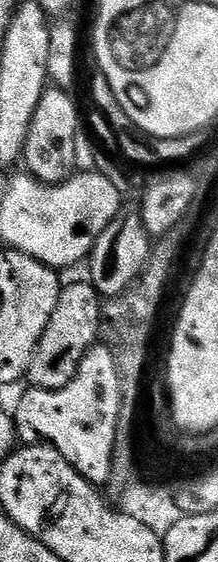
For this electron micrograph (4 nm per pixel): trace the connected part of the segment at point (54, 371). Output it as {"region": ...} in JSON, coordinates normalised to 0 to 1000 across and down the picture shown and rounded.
{"region":[[[303,502],[284,509],[252,557],[234,557],[234,571],[216,571],[197,600],[179,600],[179,614],[133,651],[124,681],[138,690],[266,696],[326,685],[399,628],[422,617],[450,616],[459,603],[445,601],[459,600],[463,589],[472,596],[472,528],[427,512],[422,502],[385,502]]]}

